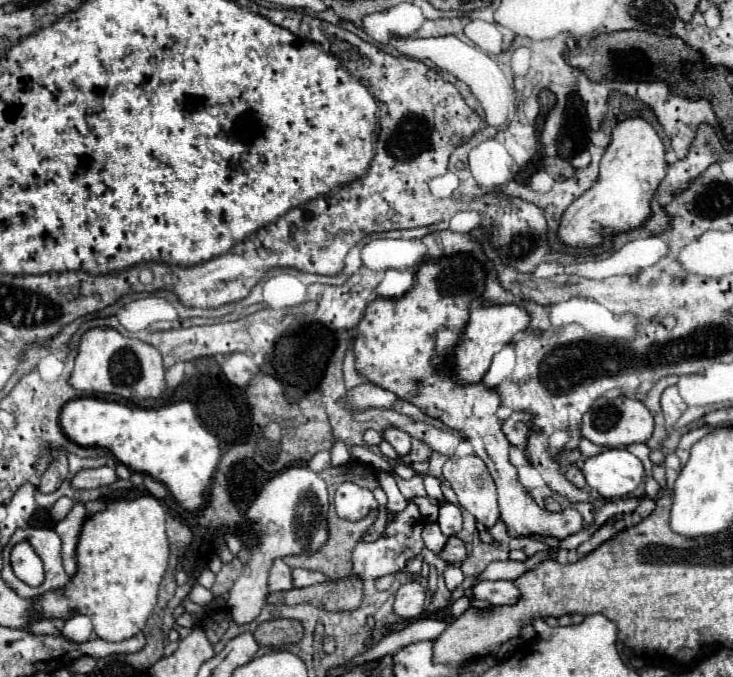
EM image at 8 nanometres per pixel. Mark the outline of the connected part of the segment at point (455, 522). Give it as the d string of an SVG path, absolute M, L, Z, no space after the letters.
M446 503L440 507L440 517L438 517L438 525L442 529L444 535L456 535L462 529L462 513L456 505Z

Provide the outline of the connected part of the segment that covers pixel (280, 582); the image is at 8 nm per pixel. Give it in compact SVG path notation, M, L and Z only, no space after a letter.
M276 559L270 569L270 591L290 591L292 585L292 569L282 561Z

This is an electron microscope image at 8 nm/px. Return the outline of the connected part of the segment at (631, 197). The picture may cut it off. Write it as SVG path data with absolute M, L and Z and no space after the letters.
M640 117L618 123L600 161L598 181L566 209L558 225L558 241L568 247L592 249L610 237L642 227L652 217L650 203L660 181L666 177L666 167L664 143L650 123Z

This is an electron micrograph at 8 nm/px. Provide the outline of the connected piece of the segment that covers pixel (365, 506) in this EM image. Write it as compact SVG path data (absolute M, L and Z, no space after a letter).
M342 483L336 491L334 507L338 517L344 517L348 521L358 521L364 519L372 509L376 509L378 503L370 489L358 487L356 483Z

